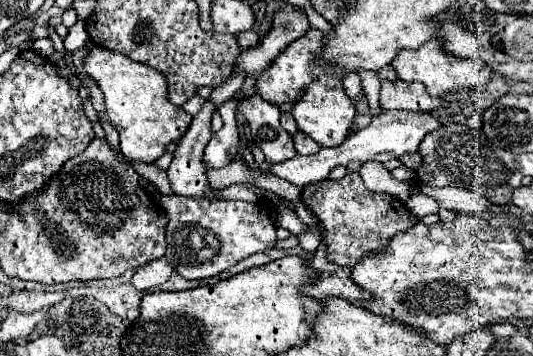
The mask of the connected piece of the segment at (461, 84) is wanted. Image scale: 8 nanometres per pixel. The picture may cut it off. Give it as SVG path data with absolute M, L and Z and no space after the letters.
M437 38L425 42L417 50L401 50L395 56L395 60L391 62L391 68L397 72L397 78L403 82L425 84L429 96L443 96L445 92L455 90L455 88L485 88L487 80L493 74L491 68L487 68L483 62L461 60L461 58L445 54L441 48L441 42Z

